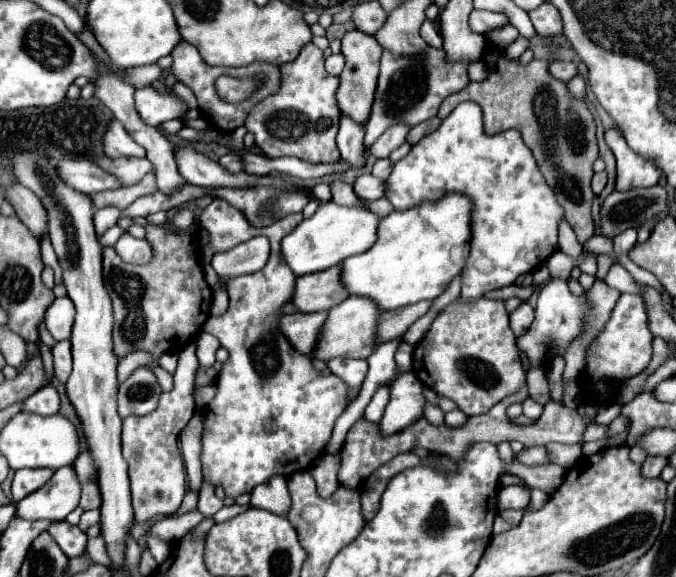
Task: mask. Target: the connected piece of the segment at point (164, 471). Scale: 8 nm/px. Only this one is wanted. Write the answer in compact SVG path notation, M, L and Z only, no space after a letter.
M189 342L179 352L179 366L173 374L175 388L161 394L159 408L147 416L129 416L123 420L123 454L129 462L131 496L137 522L147 522L153 516L167 516L175 512L185 496L185 464L177 440L179 432L195 414L193 380L197 368L199 362L195 356L195 342Z

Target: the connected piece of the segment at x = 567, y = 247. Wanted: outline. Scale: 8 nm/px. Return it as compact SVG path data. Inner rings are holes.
M561 220L561 224L559 224L559 250L573 260L579 258L583 252L583 246L579 246L579 240L577 240L573 228L565 220Z

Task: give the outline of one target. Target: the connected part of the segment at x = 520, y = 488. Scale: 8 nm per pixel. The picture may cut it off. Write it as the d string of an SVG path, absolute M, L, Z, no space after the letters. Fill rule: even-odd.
M513 484L505 486L497 494L497 506L499 510L523 510L529 504L529 486L525 484Z

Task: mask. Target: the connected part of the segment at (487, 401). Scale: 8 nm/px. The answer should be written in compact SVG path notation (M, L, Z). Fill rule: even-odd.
M481 298L479 302L461 304L451 302L431 324L425 338L415 346L413 372L419 380L431 388L437 396L453 400L467 416L479 416L489 412L505 396L517 392L525 384L525 370L517 350L517 338L509 328L509 314L501 300Z

